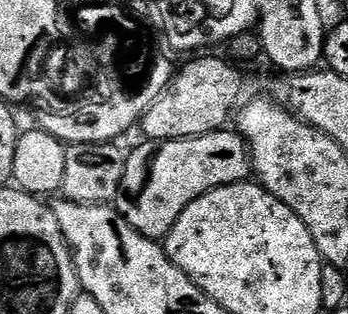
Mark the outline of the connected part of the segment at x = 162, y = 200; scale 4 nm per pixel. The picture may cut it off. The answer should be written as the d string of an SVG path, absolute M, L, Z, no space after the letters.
M220 131L200 137L190 137L185 141L143 143L140 149L129 153L123 167L119 196L113 202L120 218L126 224L132 225L142 237L163 239L177 223L181 211L189 207L189 203L193 203L199 197L204 197L209 191L219 189L223 185L237 185L246 182L253 173L251 154L247 152L247 144L238 132L227 132Z

